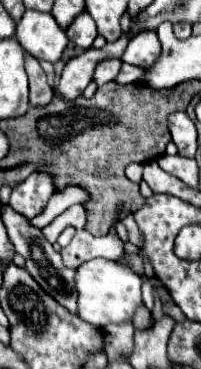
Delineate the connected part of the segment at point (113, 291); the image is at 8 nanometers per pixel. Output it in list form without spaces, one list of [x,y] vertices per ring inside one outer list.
[[[92,260],[78,268],[76,274],[76,290],[78,290],[78,306],[80,306],[80,318],[86,322],[104,328],[106,324],[114,322],[126,322],[134,316],[134,310],[142,304],[140,296],[142,280],[136,272],[132,272],[126,266],[120,266],[116,262],[108,260]]]

